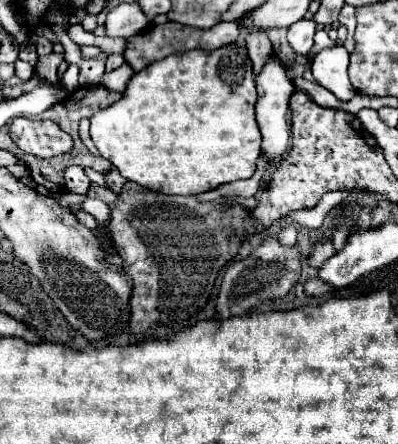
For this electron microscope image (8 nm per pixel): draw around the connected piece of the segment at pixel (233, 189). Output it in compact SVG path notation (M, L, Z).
M261 157L259 163L257 163L257 171L253 173L253 177L245 179L245 181L235 181L235 183L227 183L227 185L221 185L209 193L201 193L196 197L201 201L215 201L221 197L221 195L241 195L241 197L253 197L257 191L259 191L259 183L263 179L263 173L267 169L267 161Z

